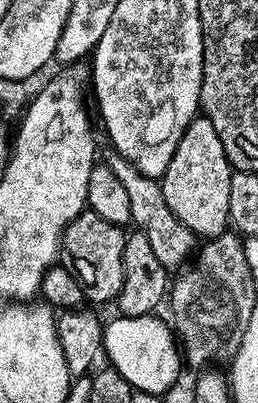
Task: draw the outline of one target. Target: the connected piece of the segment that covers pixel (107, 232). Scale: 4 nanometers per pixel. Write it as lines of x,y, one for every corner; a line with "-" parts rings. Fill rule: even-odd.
91,211
79,213
64,228
64,236
60,238
62,265
84,289
85,302
93,301
96,305
104,305
107,301
115,302
119,298
124,278
122,251
125,236
125,230
121,226
114,225

